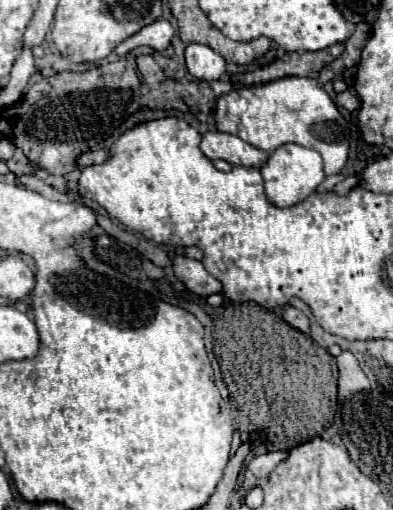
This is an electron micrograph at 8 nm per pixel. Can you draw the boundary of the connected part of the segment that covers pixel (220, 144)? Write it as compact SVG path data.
M204 133L202 143L200 143L202 153L208 159L224 159L230 165L246 165L246 167L256 167L260 169L268 161L268 153L252 147L250 143L242 141L238 135L230 133Z

